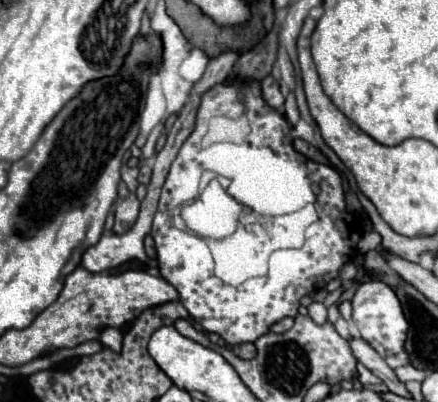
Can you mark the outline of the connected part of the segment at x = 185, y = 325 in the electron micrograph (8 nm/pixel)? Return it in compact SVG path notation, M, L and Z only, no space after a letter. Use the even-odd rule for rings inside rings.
M177 320L177 322L175 322L175 328L177 328L183 336L187 336L187 338L191 338L191 340L195 340L195 342L207 346L207 348L213 348L213 344L207 340L207 336L205 336L203 332L197 332L189 320Z

